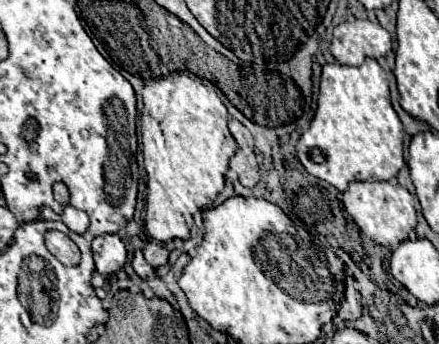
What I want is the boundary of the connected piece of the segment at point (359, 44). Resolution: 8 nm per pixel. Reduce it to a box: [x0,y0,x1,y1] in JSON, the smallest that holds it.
[331,20,392,66]

